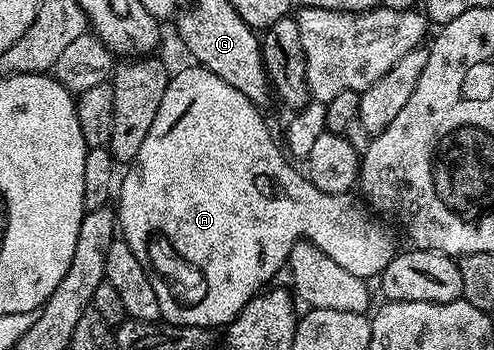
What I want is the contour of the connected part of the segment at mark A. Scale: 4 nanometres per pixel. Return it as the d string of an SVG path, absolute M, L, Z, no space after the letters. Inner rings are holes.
M189 66L184 68L183 71L177 72L175 70L171 74L168 89L164 89L164 99L160 101L160 109L156 109L156 121L152 121L152 129L148 129L148 137L144 137L144 145L140 145L140 153L136 153L134 162L125 168L126 176L123 179L121 176L120 186L116 191L116 203L118 199L116 223L120 228L121 238L126 240L126 244L132 249L132 253L136 253L140 265L144 265L144 273L148 273L148 281L152 281L152 290L156 292L156 301L160 301L162 319L167 323L175 323L181 327L217 329L218 326L221 328L223 325L230 324L234 320L235 314L244 309L244 305L249 299L259 294L273 280L274 275L287 266L289 251L298 239L306 239L312 245L318 246L328 257L332 257L332 260L336 261L341 268L348 269L356 277L370 281L373 280L373 275L374 278L381 276L382 270L390 264L390 260L396 254L396 246L394 247L389 233L386 232L385 225L387 226L387 224L373 214L370 214L371 216L366 215L366 211L368 212L367 204L361 198L358 198L359 200L353 199L353 194L329 195L320 189L316 189L314 182L303 172L301 175L293 167L295 164L289 158L286 158L286 160L282 157L284 151L279 140L278 143L274 140L269 125L262 120L262 115L258 112L261 110L251 99L244 97L244 93L240 93L240 89L232 89L232 85L228 85L228 81L220 81L220 77L216 77L216 73L212 73L206 67ZM170 247L184 262L191 263L202 274L202 279L206 282L206 292L202 295L202 303L182 303L182 298L186 295L185 289L174 287L173 281L170 280L169 269L162 264L162 258L169 253Z

